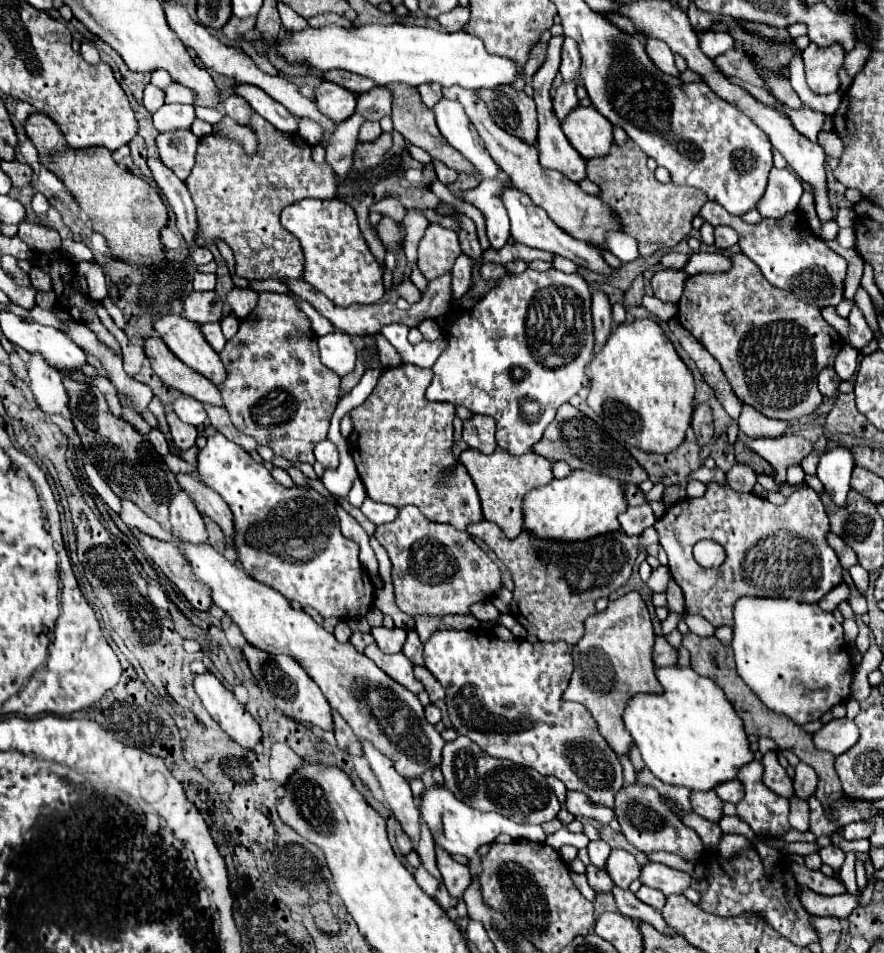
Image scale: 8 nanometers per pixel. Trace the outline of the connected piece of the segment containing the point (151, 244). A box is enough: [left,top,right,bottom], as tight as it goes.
[25,112,167,264]

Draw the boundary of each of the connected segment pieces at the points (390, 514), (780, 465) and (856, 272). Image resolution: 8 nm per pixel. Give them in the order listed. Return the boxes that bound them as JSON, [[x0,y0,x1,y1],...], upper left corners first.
[[361,498,397,524],[747,434,813,484],[827,242,864,300]]

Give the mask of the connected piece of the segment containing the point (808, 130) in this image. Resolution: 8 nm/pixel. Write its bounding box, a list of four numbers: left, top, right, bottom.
[783,104,826,142]

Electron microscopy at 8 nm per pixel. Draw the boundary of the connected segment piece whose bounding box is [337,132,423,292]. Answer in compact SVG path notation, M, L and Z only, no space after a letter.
M383 132L373 142L361 142L361 144L357 144L357 150L353 154L353 166L351 166L349 178L345 182L339 182L339 192L337 192L339 200L351 204L355 208L355 212L357 212L359 228L361 228L361 232L363 232L363 236L365 236L371 252L373 252L373 256L375 256L383 267L383 284L386 292L390 291L393 287L393 276L384 263L386 250L378 236L373 234L371 224L367 220L367 214L369 214L369 206L371 204L381 202L383 198L399 198L401 200L407 194L407 190L399 186L399 180L405 176L405 170L409 170L409 168L423 168L423 164L417 162L409 154L407 140L399 132Z

